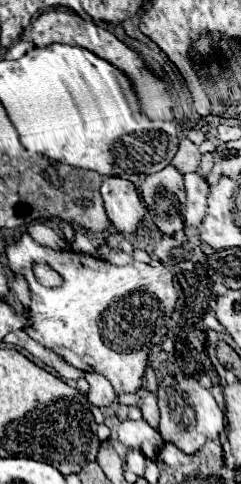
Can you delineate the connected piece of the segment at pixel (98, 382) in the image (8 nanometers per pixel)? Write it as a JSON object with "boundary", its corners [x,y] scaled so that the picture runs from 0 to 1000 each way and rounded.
{"boundary":[[[373,769],[373,773],[349,773],[357,789],[373,793],[373,806],[365,806],[365,831],[407,839],[407,843],[432,843],[432,839],[456,839],[481,822],[481,806],[473,798],[415,773],[398,769]]]}

